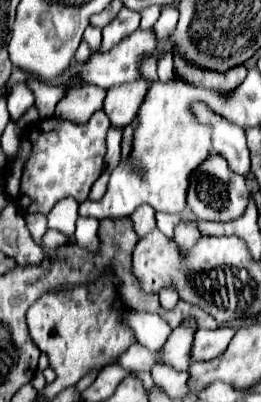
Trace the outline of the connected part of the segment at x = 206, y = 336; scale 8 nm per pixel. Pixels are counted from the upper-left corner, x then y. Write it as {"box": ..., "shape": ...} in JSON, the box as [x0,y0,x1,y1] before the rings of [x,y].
{"box":[192,326,236,360],"shape":[[[220,326],[216,330],[198,330],[192,346],[192,358],[194,360],[218,358],[220,354],[224,354],[224,348],[228,348],[232,334],[236,334],[236,330],[230,326]]]}

